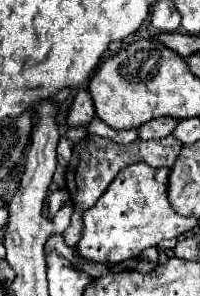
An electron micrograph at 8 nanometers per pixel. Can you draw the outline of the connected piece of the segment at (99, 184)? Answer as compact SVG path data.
M87 135L85 139L77 141L73 147L73 155L67 165L67 171L65 171L67 191L69 191L69 199L73 203L71 223L63 231L65 243L69 247L75 247L79 243L81 231L83 231L83 213L97 203L101 193L109 187L109 183L115 179L115 175L123 167L139 163L139 161L143 161L151 167L173 167L181 147L183 147L183 143L179 139L175 139L173 135L169 135L165 139L157 139L157 141L155 139L153 141L133 141L129 145L119 145L119 143L113 143L113 141L109 141L105 137L97 137L97 135Z

